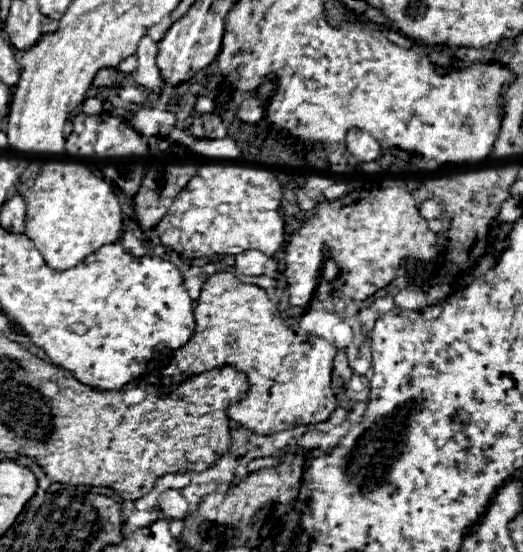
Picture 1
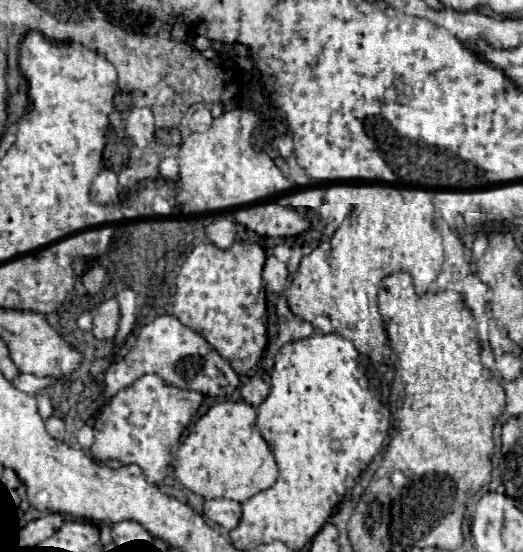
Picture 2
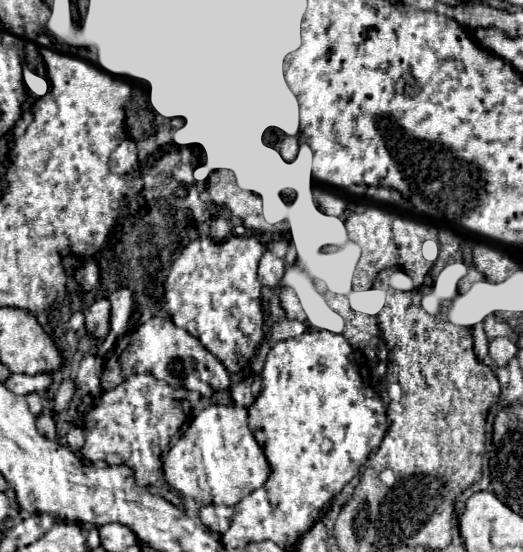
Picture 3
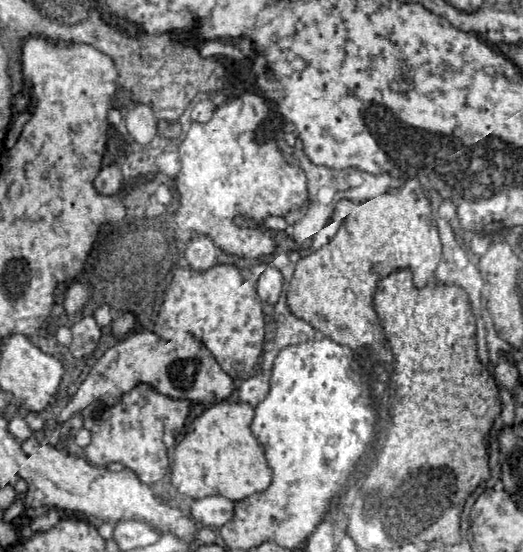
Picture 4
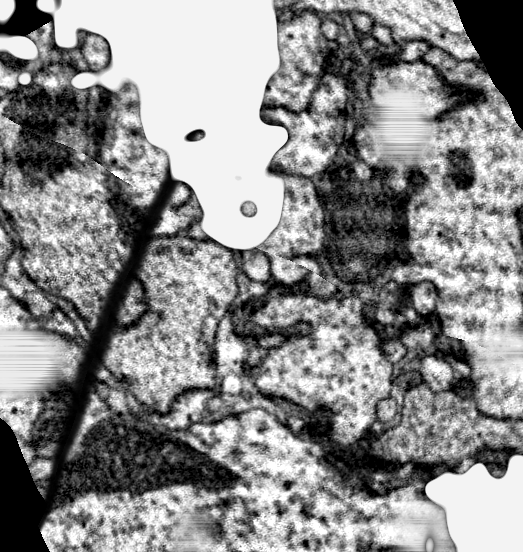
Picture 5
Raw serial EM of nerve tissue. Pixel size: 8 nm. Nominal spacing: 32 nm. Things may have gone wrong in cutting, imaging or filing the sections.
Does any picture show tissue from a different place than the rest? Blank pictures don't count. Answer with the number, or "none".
none

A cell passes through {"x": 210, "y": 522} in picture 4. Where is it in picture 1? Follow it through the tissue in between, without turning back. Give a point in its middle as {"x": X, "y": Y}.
{"x": 11, "y": 217}

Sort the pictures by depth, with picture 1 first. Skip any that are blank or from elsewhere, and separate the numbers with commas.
1, 3, 2, 5, 4

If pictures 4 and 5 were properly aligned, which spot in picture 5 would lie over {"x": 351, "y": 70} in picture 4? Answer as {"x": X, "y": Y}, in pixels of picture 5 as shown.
{"x": 268, "y": 511}

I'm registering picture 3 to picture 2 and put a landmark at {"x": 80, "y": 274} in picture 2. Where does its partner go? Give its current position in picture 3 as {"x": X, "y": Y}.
{"x": 73, "y": 273}

